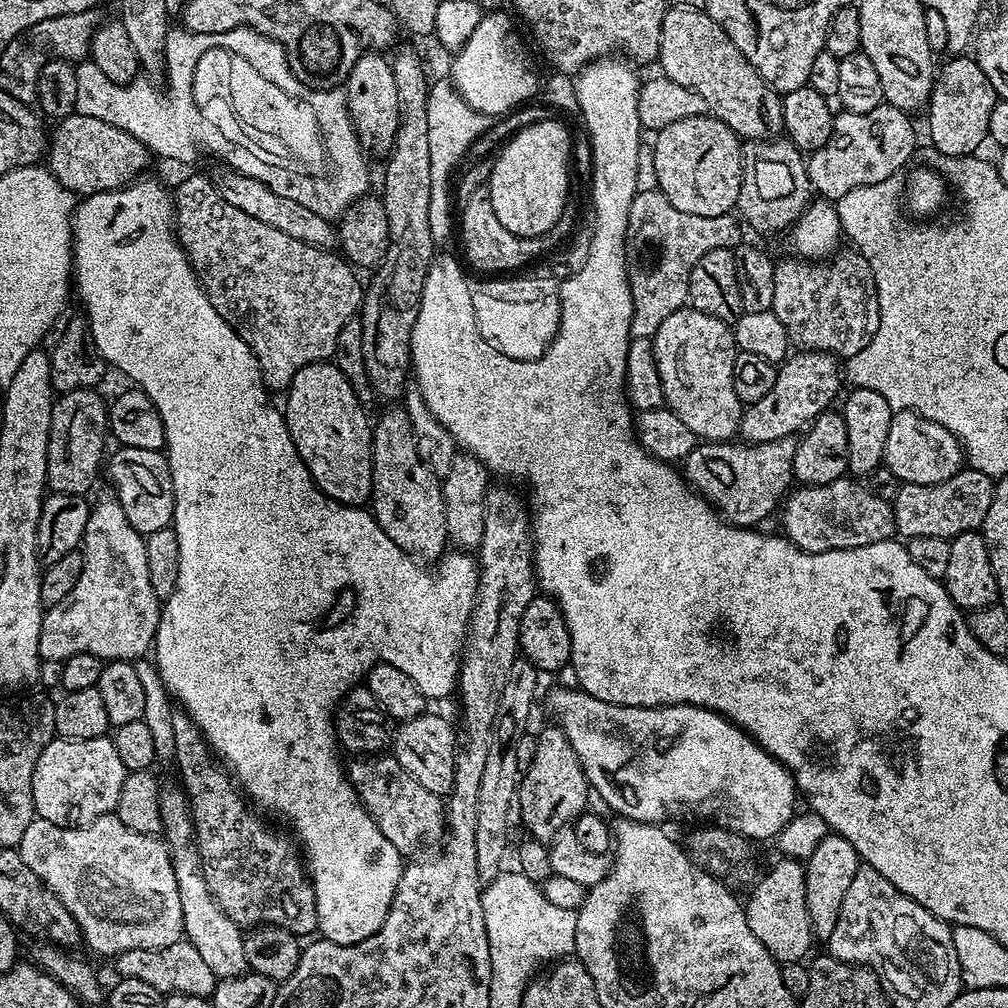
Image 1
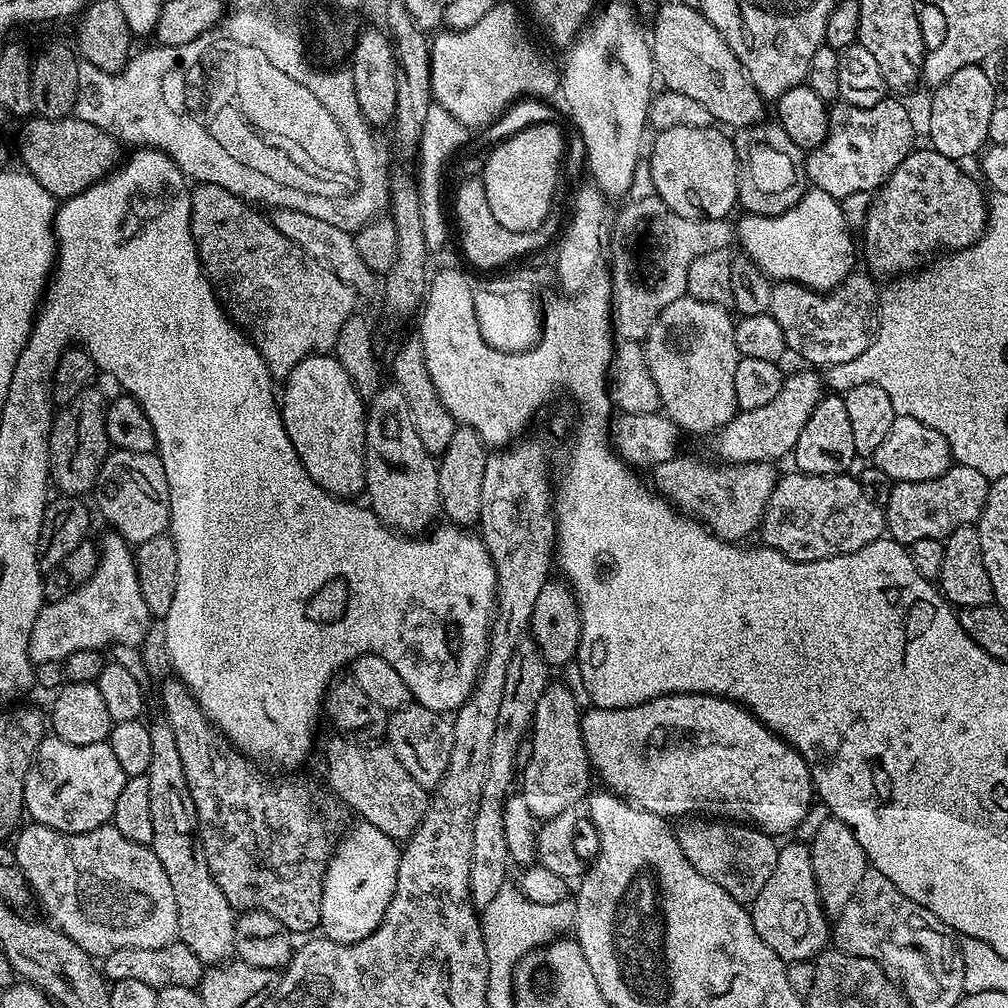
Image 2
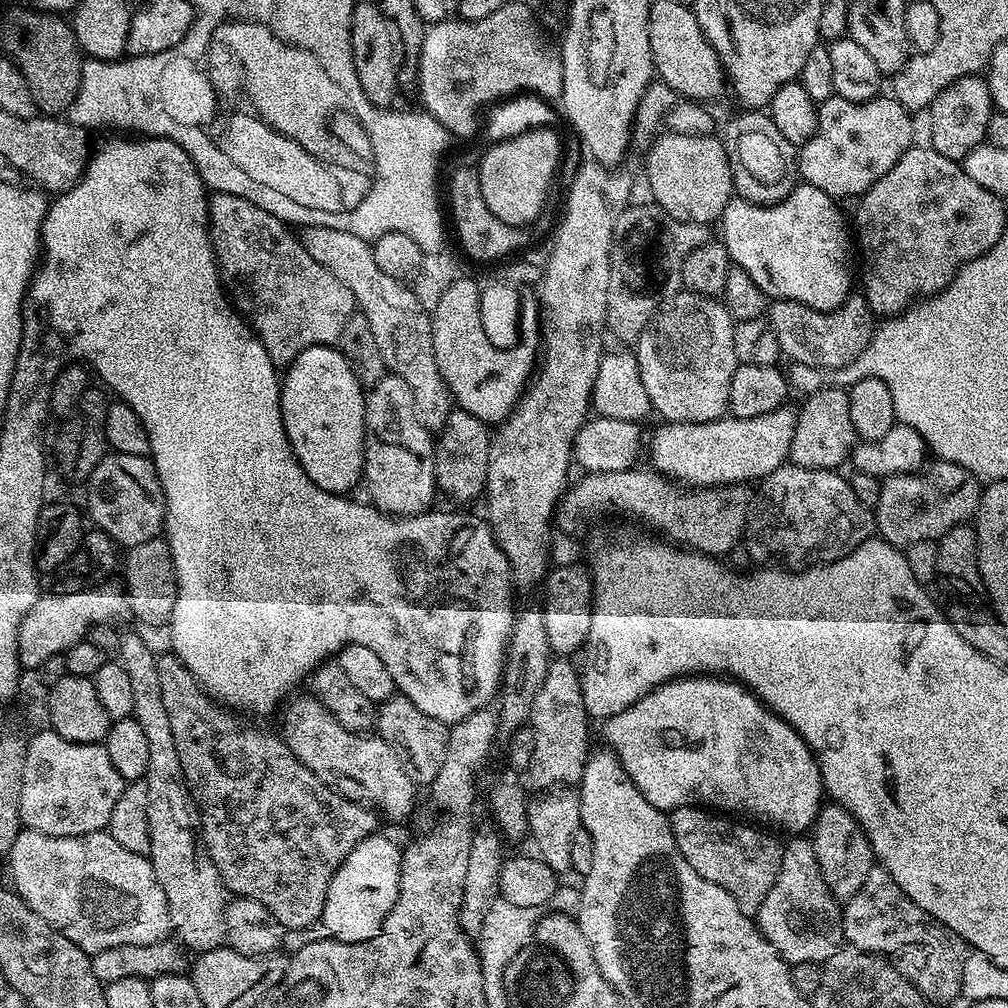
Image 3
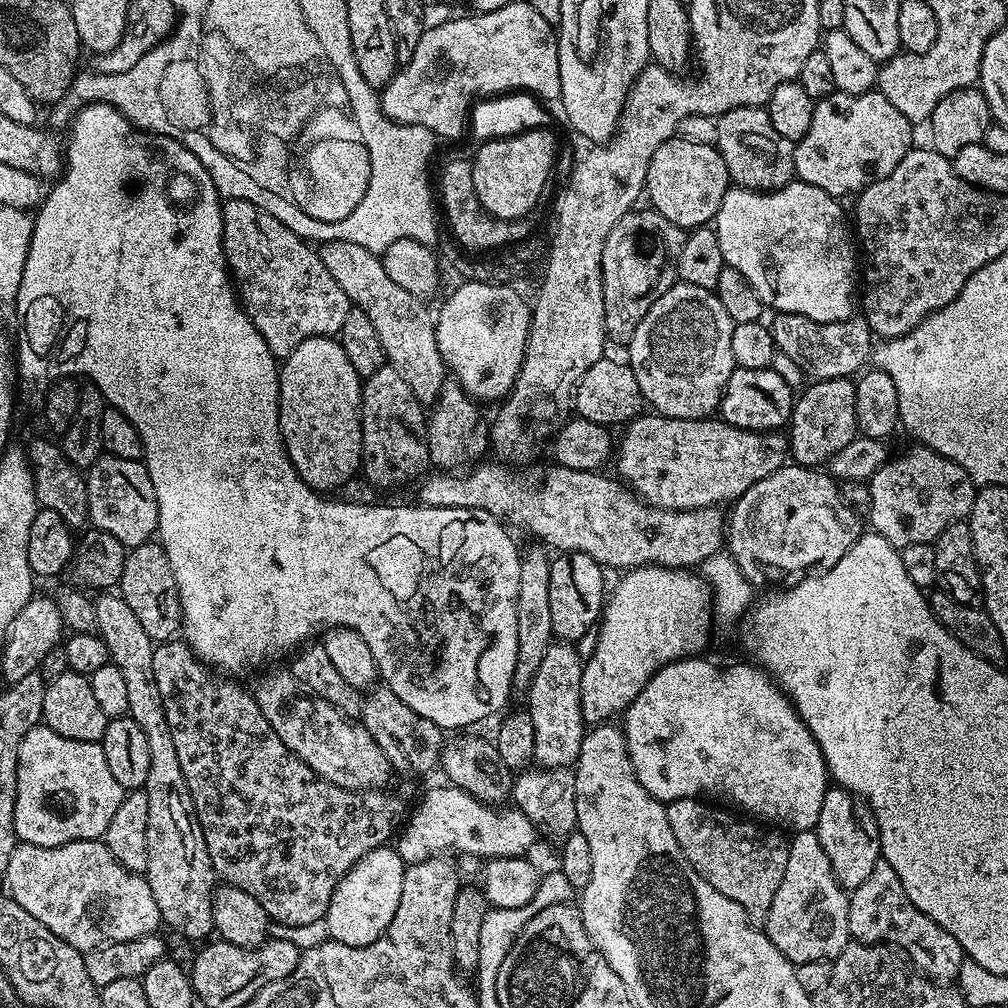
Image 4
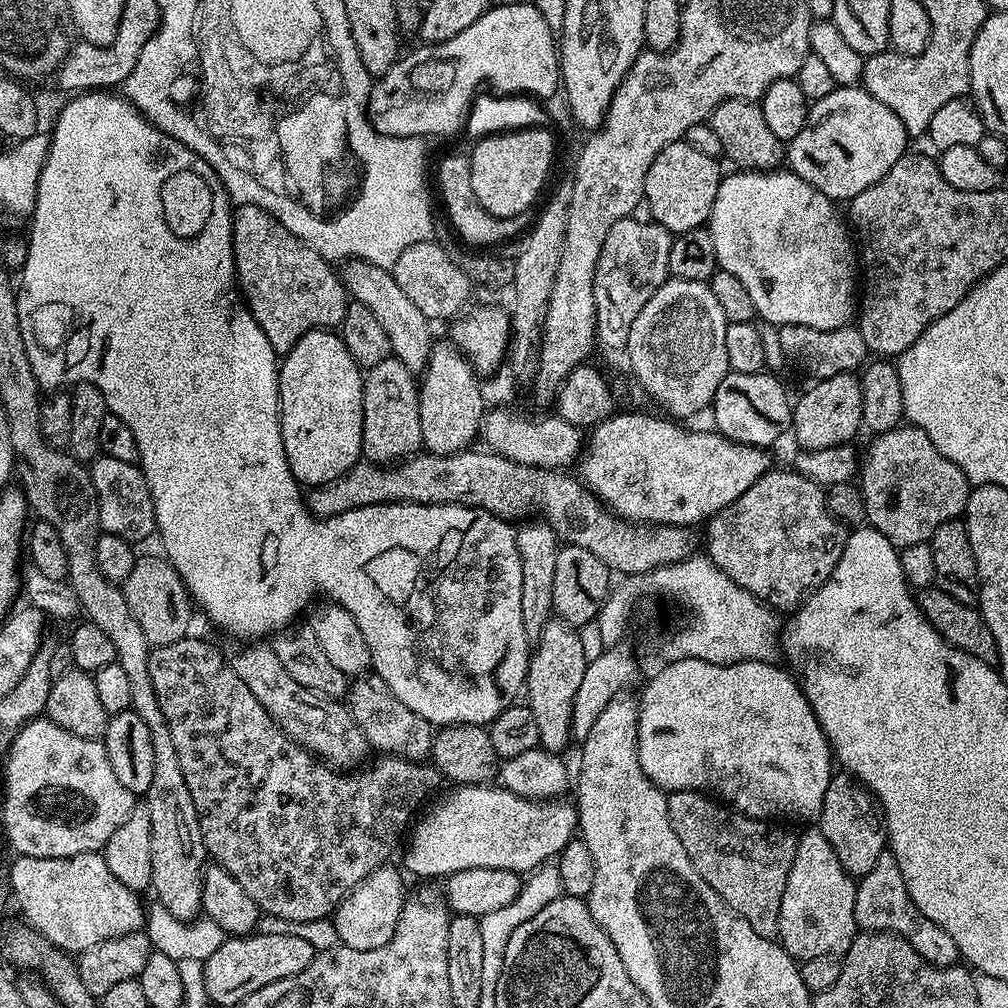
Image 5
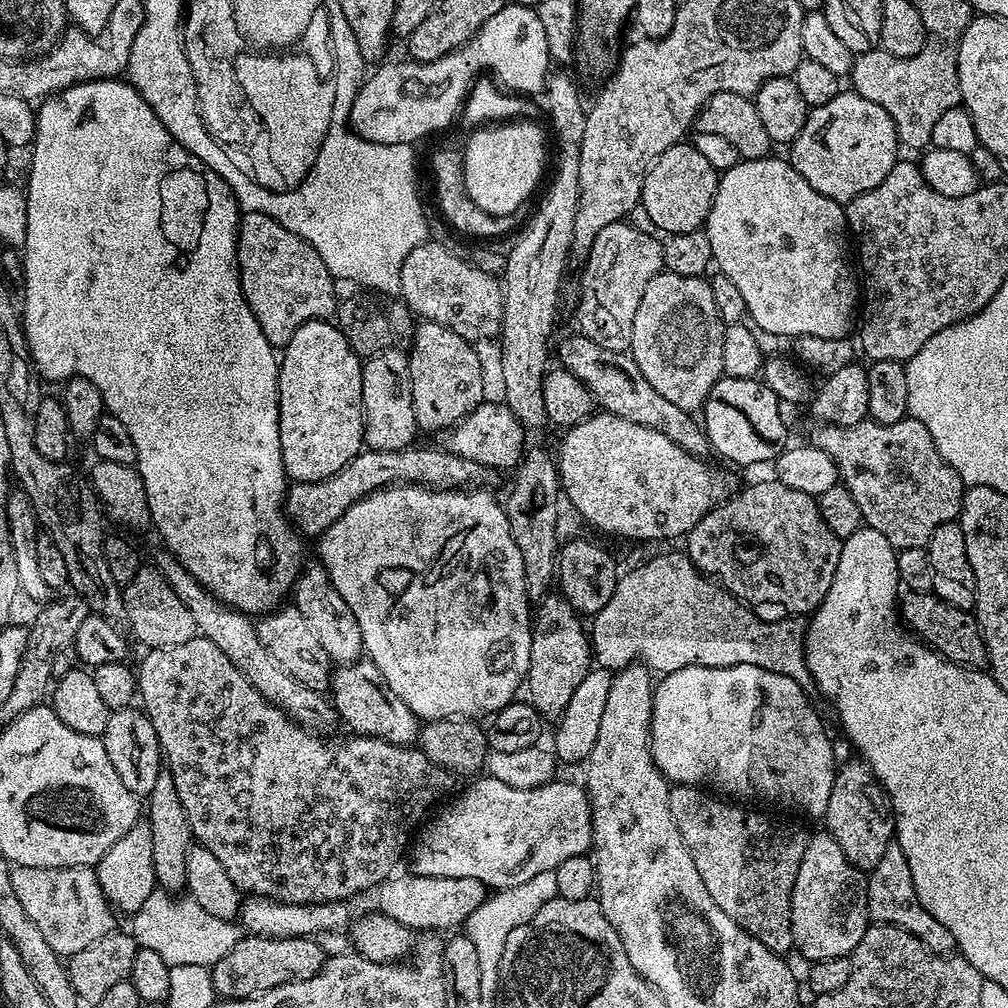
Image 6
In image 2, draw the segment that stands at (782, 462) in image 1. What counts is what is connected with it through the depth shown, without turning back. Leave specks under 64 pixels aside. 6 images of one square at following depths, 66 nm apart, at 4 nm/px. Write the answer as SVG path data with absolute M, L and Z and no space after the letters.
M678 454L672 460L657 464L651 469L651 483L655 491L659 492L665 500L671 502L681 512L699 520L708 531L715 534L720 540L729 542L744 542L748 535L755 533L760 527L760 518L770 502L770 494L774 494L774 486L778 479L777 465L767 464L729 464L727 462L715 462L699 460L696 456L684 456Z

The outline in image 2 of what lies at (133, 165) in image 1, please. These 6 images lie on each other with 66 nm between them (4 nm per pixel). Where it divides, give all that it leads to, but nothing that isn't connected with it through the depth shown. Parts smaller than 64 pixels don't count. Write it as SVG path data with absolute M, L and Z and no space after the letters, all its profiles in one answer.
M75 114L61 120L32 118L25 124L28 125L20 132L20 156L28 163L26 171L39 184L46 186L57 201L63 202L82 194L121 163L121 145L116 137L90 122L82 122Z

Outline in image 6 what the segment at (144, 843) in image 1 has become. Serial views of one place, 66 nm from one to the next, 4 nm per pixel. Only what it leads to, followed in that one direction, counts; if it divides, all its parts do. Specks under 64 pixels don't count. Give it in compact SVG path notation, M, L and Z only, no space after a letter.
M16 866L12 868L12 885L14 894L18 894L18 902L22 902L34 926L42 930L42 938L46 938L62 958L78 954L78 950L90 946L90 942L98 942L98 938L117 927L117 913L104 895L95 867Z

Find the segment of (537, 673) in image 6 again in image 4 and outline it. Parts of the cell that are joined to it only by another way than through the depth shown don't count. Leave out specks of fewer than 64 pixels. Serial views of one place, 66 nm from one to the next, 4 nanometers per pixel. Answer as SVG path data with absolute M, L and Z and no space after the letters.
M554 642L538 666L534 682L526 689L526 711L534 718L533 761L542 768L572 768L582 750L586 725L582 718L582 656L568 642Z

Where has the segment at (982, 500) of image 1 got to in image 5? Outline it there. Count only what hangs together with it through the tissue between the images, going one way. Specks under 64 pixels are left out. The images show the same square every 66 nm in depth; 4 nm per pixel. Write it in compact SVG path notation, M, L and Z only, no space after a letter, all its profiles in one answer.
M901 426L871 437L872 445L868 453L863 453L862 463L858 468L858 483L862 490L862 498L866 498L866 514L868 524L875 531L882 533L891 542L893 549L899 550L915 544L927 544L932 539L934 530L942 526L942 522L963 517L964 507L968 501L970 485L966 474L926 438L926 430L911 426Z

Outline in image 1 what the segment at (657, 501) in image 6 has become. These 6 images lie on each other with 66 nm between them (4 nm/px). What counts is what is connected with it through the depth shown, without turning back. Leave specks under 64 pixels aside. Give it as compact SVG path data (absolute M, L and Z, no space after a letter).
M800 350L789 355L788 359L779 365L774 390L766 394L766 398L758 398L758 402L743 409L739 435L748 444L761 444L793 436L807 429L815 416L833 407L832 399L840 388L840 380L842 384L842 364L831 352Z

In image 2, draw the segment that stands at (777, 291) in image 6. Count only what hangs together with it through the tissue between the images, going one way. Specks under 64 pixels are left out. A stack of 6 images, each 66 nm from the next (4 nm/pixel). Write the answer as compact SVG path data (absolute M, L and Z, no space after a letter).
M809 187L805 191L804 197L801 198L794 206L790 206L790 210L786 210L782 214L777 216L753 216L751 214L741 215L741 220L739 224L738 220L738 244L742 247L743 255L749 256L758 267L761 268L764 273L768 276L768 279L773 282L779 282L781 280L792 280L795 284L804 284L808 288L813 288L815 292L830 292L832 289L837 288L841 282L845 280L848 276L851 276L854 269L858 264L858 244L852 241L853 229L850 227L847 218L844 216L844 209L842 207L841 201L836 200L830 194L826 194L826 190L818 190L814 187Z

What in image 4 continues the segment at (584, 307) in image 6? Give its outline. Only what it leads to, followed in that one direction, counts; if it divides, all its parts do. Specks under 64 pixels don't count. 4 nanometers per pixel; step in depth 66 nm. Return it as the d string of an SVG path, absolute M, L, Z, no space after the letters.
M655 210L627 212L610 230L606 246L602 246L602 298L604 299L604 330L609 341L626 342L634 334L638 322L678 283L676 259L682 254L686 235L670 218L662 218Z

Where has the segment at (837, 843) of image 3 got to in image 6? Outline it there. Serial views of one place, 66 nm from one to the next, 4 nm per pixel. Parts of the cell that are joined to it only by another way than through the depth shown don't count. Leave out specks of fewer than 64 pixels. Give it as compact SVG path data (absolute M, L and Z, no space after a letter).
M852 758L849 764L841 763L836 769L834 786L830 790L830 802L822 817L826 830L842 846L842 854L851 864L867 874L886 854L886 846L894 840L894 817L892 804L884 793L883 786L876 781L870 766L859 758Z

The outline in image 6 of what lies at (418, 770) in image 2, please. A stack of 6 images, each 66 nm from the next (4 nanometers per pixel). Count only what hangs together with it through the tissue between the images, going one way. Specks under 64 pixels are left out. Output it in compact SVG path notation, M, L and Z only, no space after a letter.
M361 658L350 664L339 665L332 674L330 703L336 709L339 723L344 723L349 733L409 746L415 745L420 739L420 717L413 714L410 706L406 706L406 702L402 702L402 698L398 698L390 686L386 686L384 672L378 670L375 659Z

